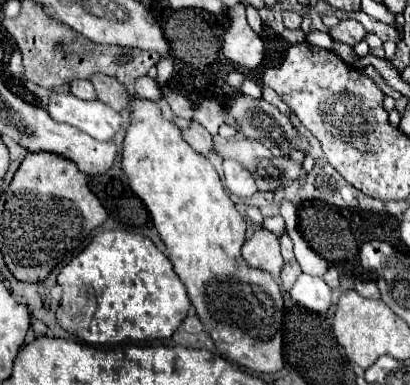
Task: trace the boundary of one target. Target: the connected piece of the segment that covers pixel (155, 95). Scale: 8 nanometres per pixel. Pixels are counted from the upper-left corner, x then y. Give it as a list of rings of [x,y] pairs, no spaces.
[[[141,77],[141,79],[137,79],[137,81],[135,81],[135,93],[141,95],[141,97],[145,97],[145,99],[151,99],[151,101],[157,101],[157,99],[163,97],[163,95],[161,95],[161,89],[157,87],[155,79],[151,79],[151,77]]]

